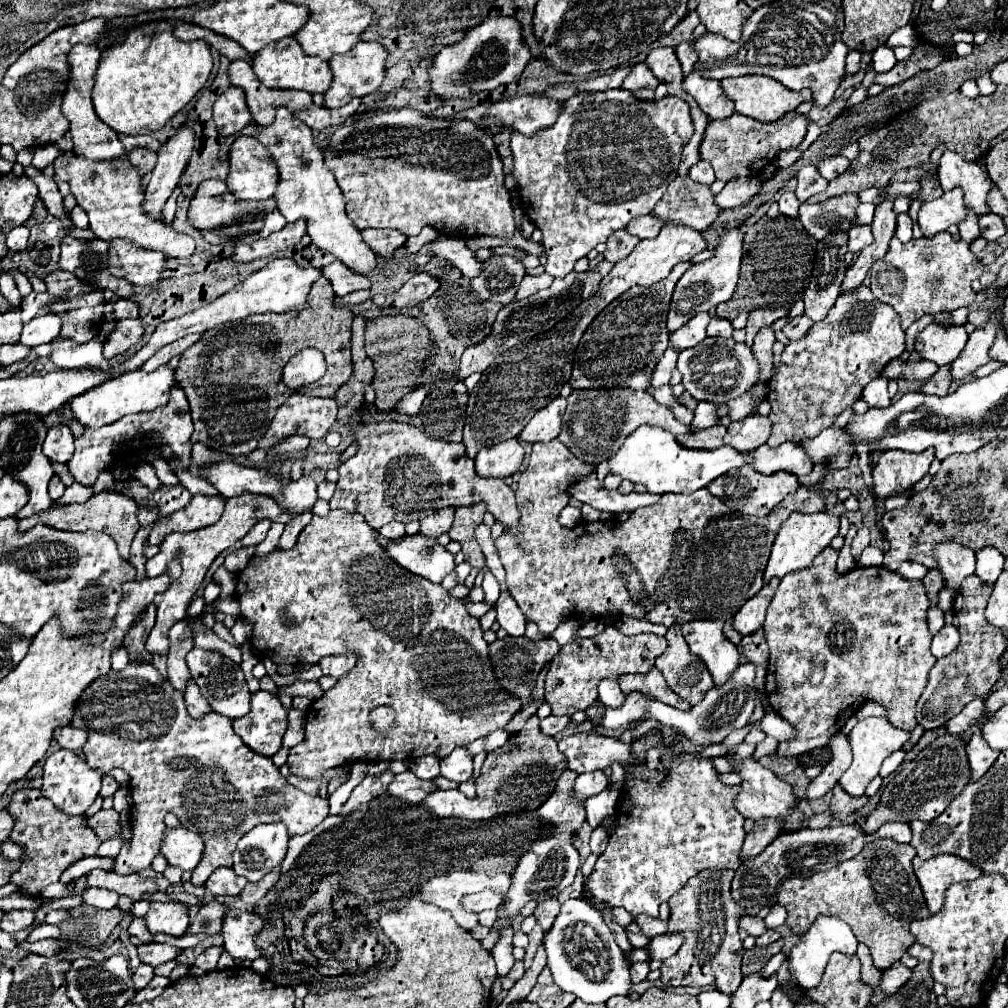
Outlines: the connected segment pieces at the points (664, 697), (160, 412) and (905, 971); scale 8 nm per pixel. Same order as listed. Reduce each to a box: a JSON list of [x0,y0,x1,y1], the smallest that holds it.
[[618,669,692,711],[68,387,194,485],[880,963,912,995]]

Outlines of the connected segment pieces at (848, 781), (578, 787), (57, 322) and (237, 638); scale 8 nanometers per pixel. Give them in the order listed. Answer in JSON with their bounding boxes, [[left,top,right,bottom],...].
[[840,717,910,797],[574,771,608,799],[20,309,62,347],[230,617,252,645]]

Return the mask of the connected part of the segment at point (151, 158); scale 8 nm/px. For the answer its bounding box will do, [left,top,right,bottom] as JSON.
[128,149,158,175]

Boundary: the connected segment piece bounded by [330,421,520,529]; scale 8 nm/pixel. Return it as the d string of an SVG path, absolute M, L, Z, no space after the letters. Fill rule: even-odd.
M396 421L366 423L354 431L354 437L360 449L338 469L340 479L330 509L362 513L372 529L380 529L388 521L408 523L444 507L468 507L482 501L506 529L518 525L520 513L514 491L504 479L482 479L474 471L472 459L464 455L452 459L456 443L430 439L420 429Z

